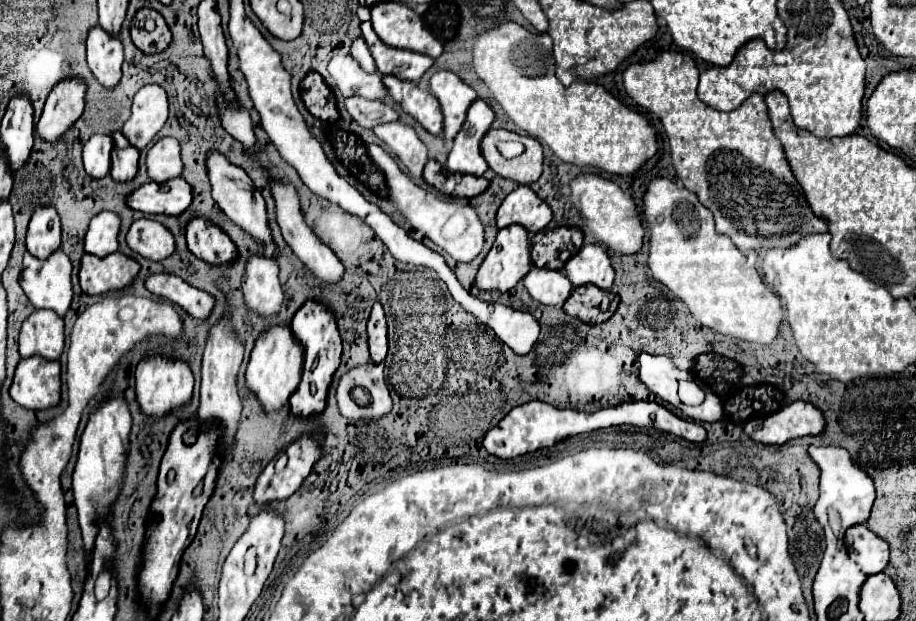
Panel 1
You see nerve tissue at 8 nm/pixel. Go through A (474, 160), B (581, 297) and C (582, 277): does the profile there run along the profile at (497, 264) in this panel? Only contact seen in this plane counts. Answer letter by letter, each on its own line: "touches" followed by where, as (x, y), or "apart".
A: apart
B: apart
C: apart

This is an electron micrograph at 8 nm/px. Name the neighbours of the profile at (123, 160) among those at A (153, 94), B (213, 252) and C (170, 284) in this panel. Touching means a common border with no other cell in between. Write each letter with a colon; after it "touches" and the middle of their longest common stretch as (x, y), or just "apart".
A: touches (129, 141)
B: apart
C: apart

